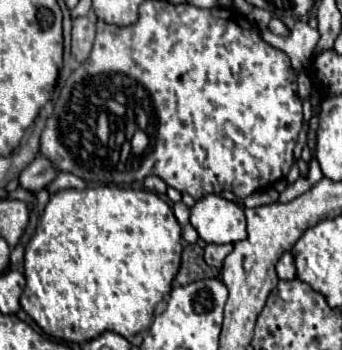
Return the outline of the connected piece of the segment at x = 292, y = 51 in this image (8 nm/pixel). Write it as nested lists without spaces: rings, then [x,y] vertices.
[[[297,21],[291,35],[273,35],[269,29],[261,31],[261,37],[277,49],[283,49],[295,71],[305,71],[313,61],[313,45],[317,45],[321,33],[311,29],[305,21]]]

